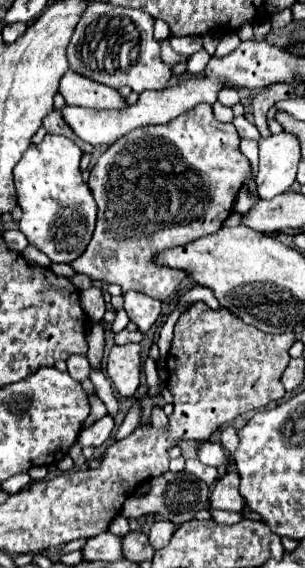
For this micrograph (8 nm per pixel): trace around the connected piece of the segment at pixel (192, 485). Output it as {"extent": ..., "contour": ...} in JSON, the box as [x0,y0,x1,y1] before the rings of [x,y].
{"extent":[121,472,209,524],"contour":[[[165,472],[161,476],[157,476],[155,480],[149,480],[149,492],[143,494],[143,496],[131,496],[125,504],[123,504],[123,510],[121,514],[125,518],[139,518],[139,516],[147,516],[147,514],[161,514],[165,520],[173,522],[173,524],[185,524],[185,522],[191,522],[195,518],[195,514],[199,510],[205,510],[209,508],[209,486],[195,478],[193,474],[187,474],[187,472]]]}

